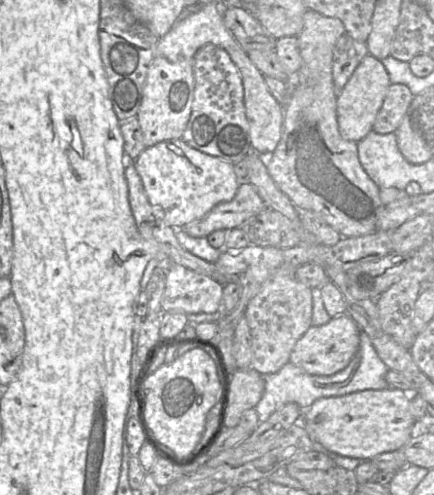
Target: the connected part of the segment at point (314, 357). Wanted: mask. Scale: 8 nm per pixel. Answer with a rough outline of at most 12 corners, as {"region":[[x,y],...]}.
{"region":[[347,314],[311,326],[289,363],[318,376],[345,369],[360,328]]}

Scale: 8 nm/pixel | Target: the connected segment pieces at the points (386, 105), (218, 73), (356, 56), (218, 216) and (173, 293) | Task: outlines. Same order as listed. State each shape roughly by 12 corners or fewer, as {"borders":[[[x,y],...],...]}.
{"borders":[[[391,84],[372,131],[395,134],[414,95],[404,84]],[[212,44],[195,53],[180,139],[235,165],[253,150],[241,75]],[[341,36],[333,50],[333,83],[340,91],[367,45]],[[250,183],[182,230],[207,238],[230,231],[266,207]],[[171,264],[161,309],[218,311],[224,286]]]}

